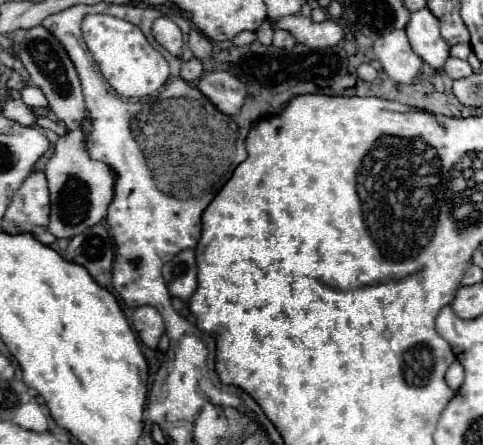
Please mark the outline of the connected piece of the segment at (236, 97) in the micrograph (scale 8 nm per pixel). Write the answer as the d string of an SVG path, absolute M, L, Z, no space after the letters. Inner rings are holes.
M208 72L196 82L196 88L208 96L220 112L230 116L240 112L248 92L246 84L228 72Z

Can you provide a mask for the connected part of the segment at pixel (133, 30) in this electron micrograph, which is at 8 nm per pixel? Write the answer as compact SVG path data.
M94 14L84 18L82 34L88 50L92 52L102 76L120 96L140 98L140 96L154 94L160 86L164 86L164 82L170 76L170 66L166 58L150 46L150 42L146 40L146 36L138 26L126 20L122 20L122 24L116 22L120 22L120 18L108 14Z

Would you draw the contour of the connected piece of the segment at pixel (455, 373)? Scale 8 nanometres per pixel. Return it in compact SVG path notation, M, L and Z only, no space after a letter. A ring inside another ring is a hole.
M454 362L454 364L448 368L448 372L446 372L446 382L448 382L448 386L450 386L452 390L458 390L458 388L462 386L462 382L464 382L464 368L462 368L460 362Z

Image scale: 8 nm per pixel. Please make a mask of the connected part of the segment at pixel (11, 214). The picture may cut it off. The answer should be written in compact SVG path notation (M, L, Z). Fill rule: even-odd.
M32 172L20 190L16 190L4 220L14 224L32 224L32 226L48 226L50 214L50 198L48 198L48 184L44 172Z

